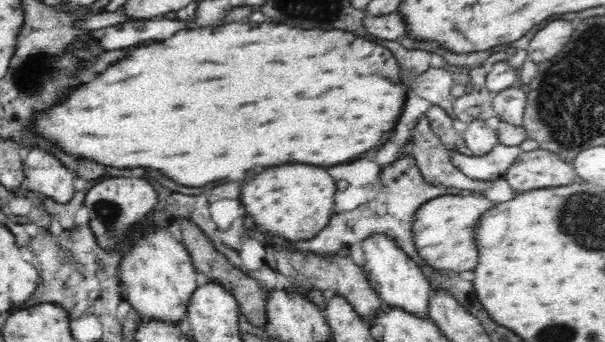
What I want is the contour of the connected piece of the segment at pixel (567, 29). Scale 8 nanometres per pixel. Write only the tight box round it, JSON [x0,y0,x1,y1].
[526,21,573,64]

